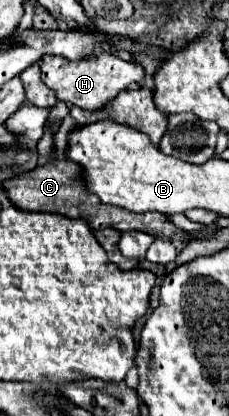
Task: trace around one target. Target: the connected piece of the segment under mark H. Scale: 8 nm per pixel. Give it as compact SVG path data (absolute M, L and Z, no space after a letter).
M98 53L96 59L84 59L84 61L68 61L64 57L56 57L56 55L46 55L42 59L42 81L56 91L58 99L70 105L78 105L86 111L102 111L102 107L106 107L106 103L110 103L110 99L116 99L122 91L126 91L130 85L138 83L144 79L144 67L134 63L134 61L126 61L120 59L118 55L104 55Z

